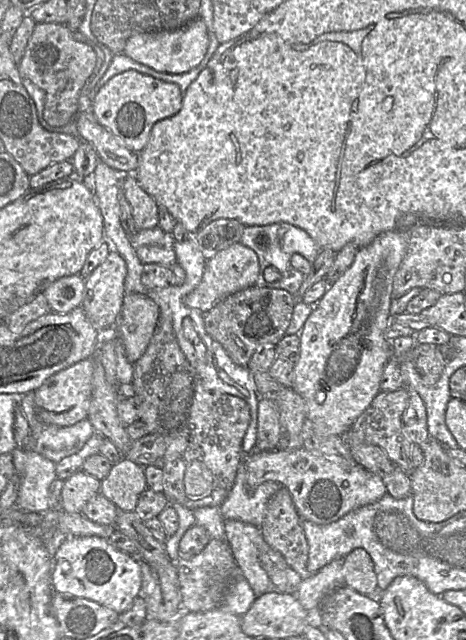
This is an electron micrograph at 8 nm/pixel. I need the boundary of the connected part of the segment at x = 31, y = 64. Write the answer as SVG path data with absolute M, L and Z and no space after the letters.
M36 23L24 55L18 63L21 79L27 78L45 92L44 118L55 127L76 121L79 97L95 69L97 55L87 43L75 40L74 31L64 24Z

